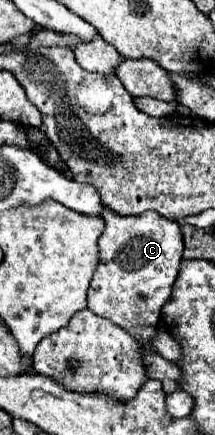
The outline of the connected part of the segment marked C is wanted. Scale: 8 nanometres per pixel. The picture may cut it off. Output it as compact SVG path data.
M104 207L102 217L106 221L106 229L100 237L100 263L88 291L88 309L110 319L140 343L140 353L150 379L172 379L180 383L180 367L156 353L150 343L158 333L162 303L170 297L172 283L178 275L184 251L180 225L156 211L122 217Z

